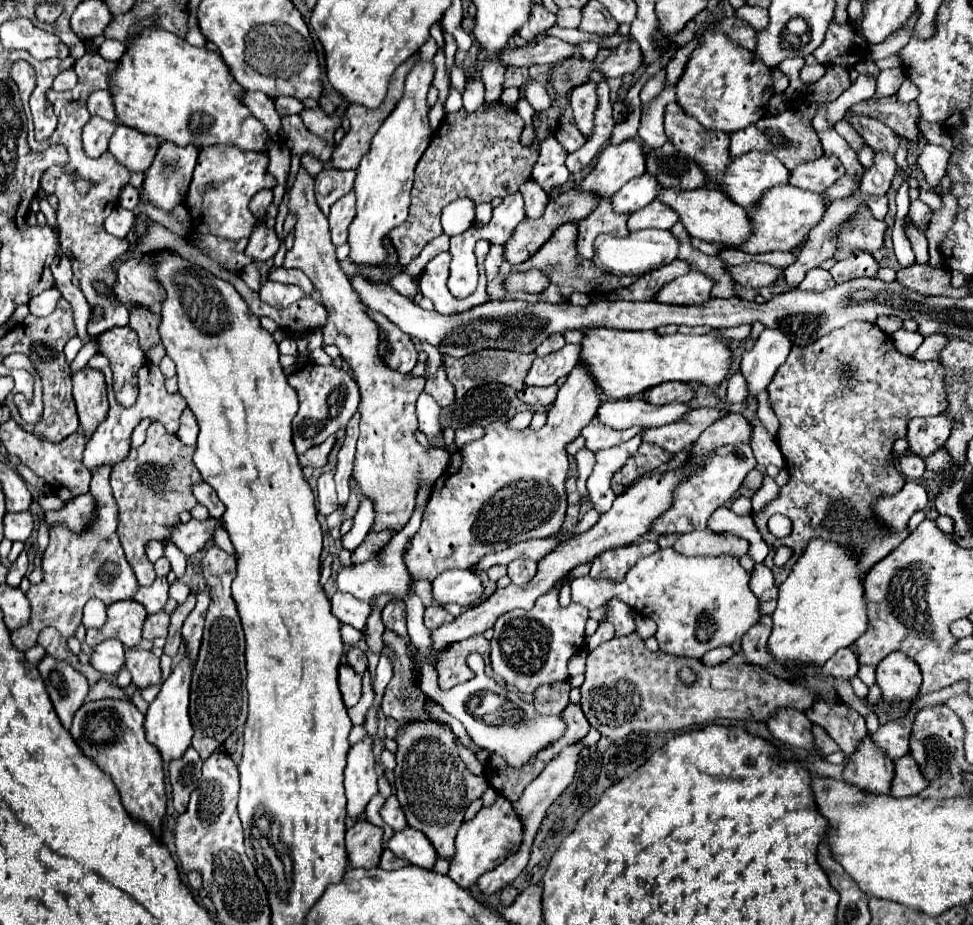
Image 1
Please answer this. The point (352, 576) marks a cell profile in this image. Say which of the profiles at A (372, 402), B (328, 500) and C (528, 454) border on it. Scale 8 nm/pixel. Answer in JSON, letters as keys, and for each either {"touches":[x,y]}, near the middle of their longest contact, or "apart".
{"A":{"touches":[414,507]},"B":"apart","C":{"touches":[410,574]}}

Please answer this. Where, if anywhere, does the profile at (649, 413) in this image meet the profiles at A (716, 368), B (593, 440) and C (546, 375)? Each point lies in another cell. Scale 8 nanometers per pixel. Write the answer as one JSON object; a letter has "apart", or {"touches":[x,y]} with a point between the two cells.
{"A":{"touches":[625,398]},"B":{"touches":[615,428]},"C":"apart"}

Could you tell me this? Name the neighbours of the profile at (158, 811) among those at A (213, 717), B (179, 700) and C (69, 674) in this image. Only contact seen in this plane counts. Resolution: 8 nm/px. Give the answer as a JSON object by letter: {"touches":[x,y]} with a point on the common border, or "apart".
{"A":"apart","B":{"touches":[149,741]},"C":{"touches":[75,714]}}

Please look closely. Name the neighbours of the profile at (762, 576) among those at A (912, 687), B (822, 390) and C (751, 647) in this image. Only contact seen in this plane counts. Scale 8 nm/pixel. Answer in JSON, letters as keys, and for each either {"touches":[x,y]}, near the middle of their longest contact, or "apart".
{"A":"apart","B":{"touches":[771,573]},"C":"apart"}

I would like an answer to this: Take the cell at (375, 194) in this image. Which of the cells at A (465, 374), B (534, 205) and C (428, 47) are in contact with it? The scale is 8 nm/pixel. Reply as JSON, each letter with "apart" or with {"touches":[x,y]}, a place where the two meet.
{"A":"apart","B":"apart","C":{"touches":[425,60]}}

